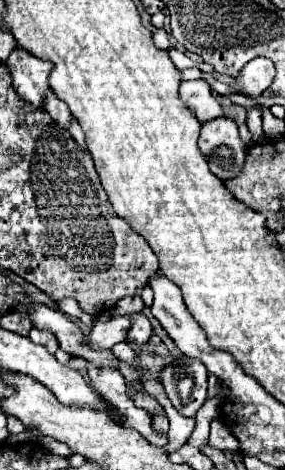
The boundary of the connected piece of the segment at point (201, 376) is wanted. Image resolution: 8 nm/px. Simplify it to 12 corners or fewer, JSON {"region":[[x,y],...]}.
{"region":[[176,359],[162,371],[168,399],[194,417],[208,397],[198,359]]}

